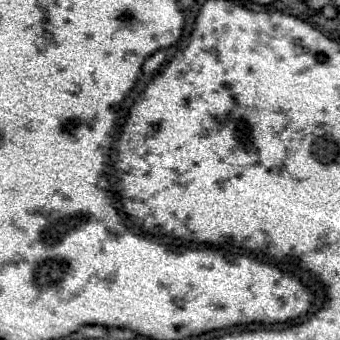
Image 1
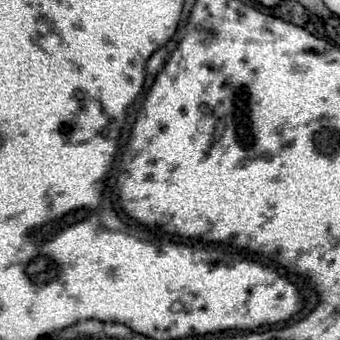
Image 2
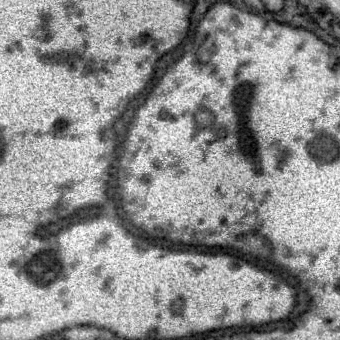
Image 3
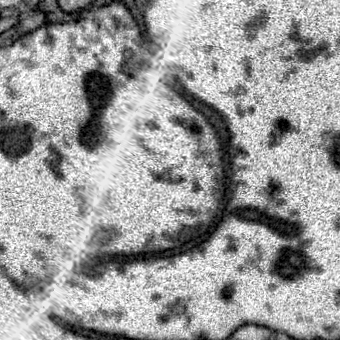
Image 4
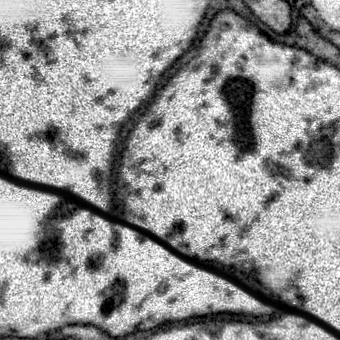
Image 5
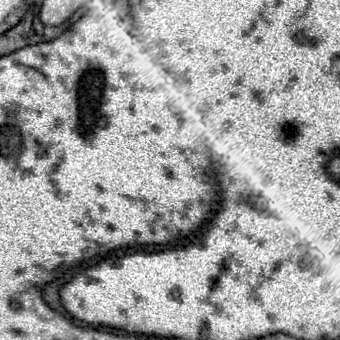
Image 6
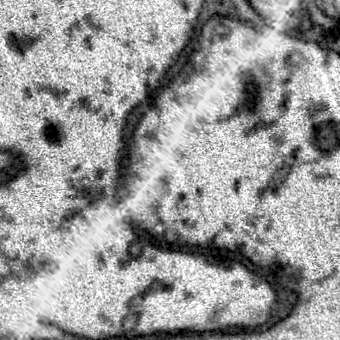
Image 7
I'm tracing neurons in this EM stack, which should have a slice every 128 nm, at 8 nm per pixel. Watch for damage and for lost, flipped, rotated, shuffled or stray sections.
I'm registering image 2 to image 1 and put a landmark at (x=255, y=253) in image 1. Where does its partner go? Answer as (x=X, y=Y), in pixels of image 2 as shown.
(x=254, y=253)

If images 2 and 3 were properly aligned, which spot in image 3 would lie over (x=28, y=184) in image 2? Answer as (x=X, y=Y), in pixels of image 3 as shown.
(x=34, y=182)

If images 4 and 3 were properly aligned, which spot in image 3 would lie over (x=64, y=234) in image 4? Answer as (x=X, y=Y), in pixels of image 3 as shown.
(x=282, y=238)

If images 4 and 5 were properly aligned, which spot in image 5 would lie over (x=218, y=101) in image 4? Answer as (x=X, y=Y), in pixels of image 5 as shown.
(x=119, y=109)

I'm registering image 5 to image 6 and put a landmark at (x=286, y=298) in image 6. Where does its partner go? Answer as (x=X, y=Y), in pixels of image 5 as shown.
(x=54, y=289)

